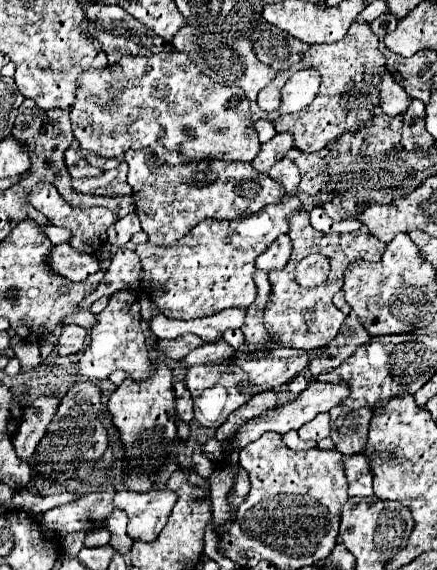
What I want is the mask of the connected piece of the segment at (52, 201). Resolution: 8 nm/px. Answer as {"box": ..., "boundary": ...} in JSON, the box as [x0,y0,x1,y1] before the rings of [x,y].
{"box":[27,185,117,253],"boundary":[[[37,185],[27,201],[29,201],[37,211],[41,211],[53,225],[71,229],[73,237],[71,237],[69,245],[75,247],[75,249],[79,249],[79,251],[85,251],[85,253],[95,253],[97,249],[101,249],[101,247],[107,243],[107,227],[117,221],[115,213],[111,213],[111,211],[105,209],[105,207],[75,209],[75,207],[67,205],[67,203],[59,197],[59,191],[57,191],[53,185]]]}

